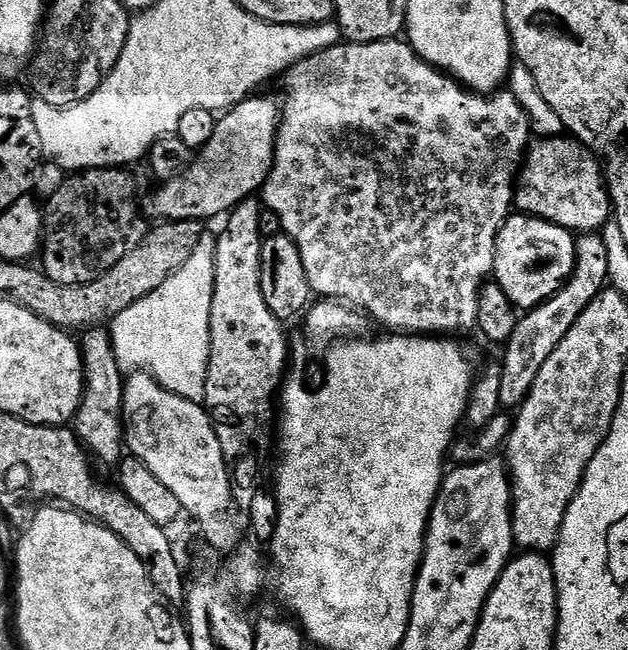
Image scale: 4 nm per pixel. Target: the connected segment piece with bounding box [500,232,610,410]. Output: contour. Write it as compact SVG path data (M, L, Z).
M586 232L576 236L576 265L574 274L568 282L546 302L521 315L514 326L514 334L510 334L508 343L503 349L504 356L500 358L502 381L500 385L500 404L503 409L514 410L524 403L536 378L538 371L546 364L546 359L554 350L558 350L558 342L570 334L570 326L578 322L582 310L594 302L594 298L603 292L609 283L608 271L610 261L606 254L606 242L600 232Z

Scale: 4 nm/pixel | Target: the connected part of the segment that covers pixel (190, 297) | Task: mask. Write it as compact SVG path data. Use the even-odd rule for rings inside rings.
M206 234L194 246L194 254L158 290L146 294L134 306L126 306L122 314L110 321L114 352L125 373L150 373L160 385L195 404L203 404L206 394L206 370L210 366L210 302L214 302L214 262L216 236Z

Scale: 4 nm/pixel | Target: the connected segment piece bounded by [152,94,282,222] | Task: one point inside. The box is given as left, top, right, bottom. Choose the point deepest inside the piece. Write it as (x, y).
(232, 166)

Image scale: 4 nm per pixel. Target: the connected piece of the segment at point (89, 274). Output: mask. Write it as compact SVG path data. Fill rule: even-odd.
M123 167L85 168L82 172L71 173L58 187L58 192L47 197L44 209L44 238L42 241L42 270L54 282L62 286L78 286L94 282L106 270L118 266L138 242L148 233L149 221L144 221L140 209L140 196L136 193L136 180L131 171Z

